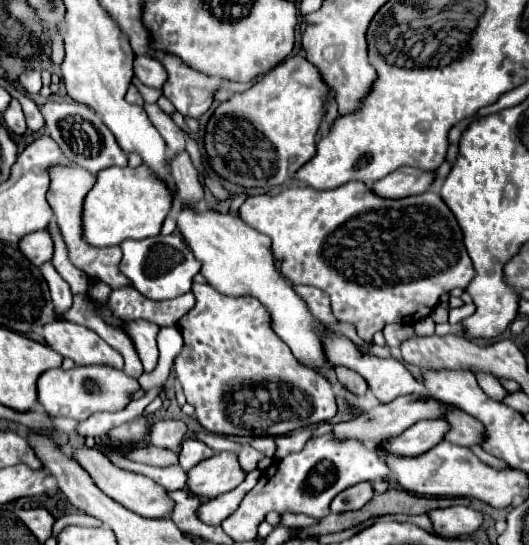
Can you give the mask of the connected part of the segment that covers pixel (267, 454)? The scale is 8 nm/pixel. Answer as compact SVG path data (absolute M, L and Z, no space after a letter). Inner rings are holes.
M261 436L261 438L253 438L251 446L255 446L257 450L261 450L264 455L263 462L260 461L257 469L264 471L270 465L267 465L267 458L272 459L275 456L275 438L273 436Z

